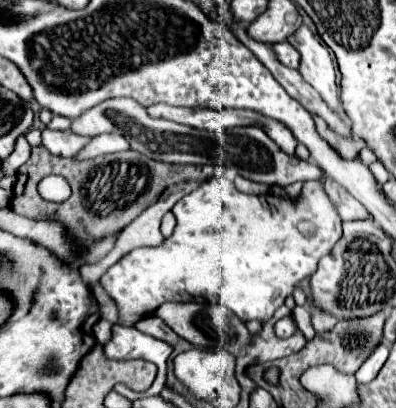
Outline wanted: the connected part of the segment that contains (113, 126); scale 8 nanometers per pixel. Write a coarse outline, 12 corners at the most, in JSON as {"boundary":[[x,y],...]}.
{"boundary":[[111,98],[71,122],[167,164],[217,164],[281,188],[323,170],[259,126],[207,132]]}

